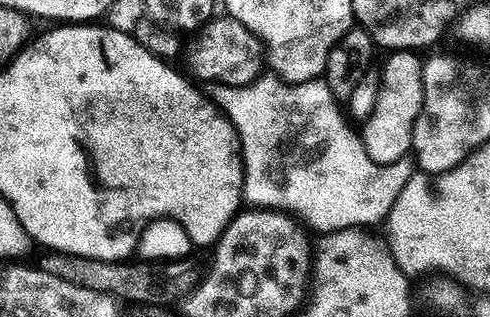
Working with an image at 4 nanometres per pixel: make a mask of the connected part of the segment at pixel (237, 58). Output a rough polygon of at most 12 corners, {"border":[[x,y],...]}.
{"border":[[215,17],[190,54],[199,83],[247,86],[266,47],[240,20]]}

